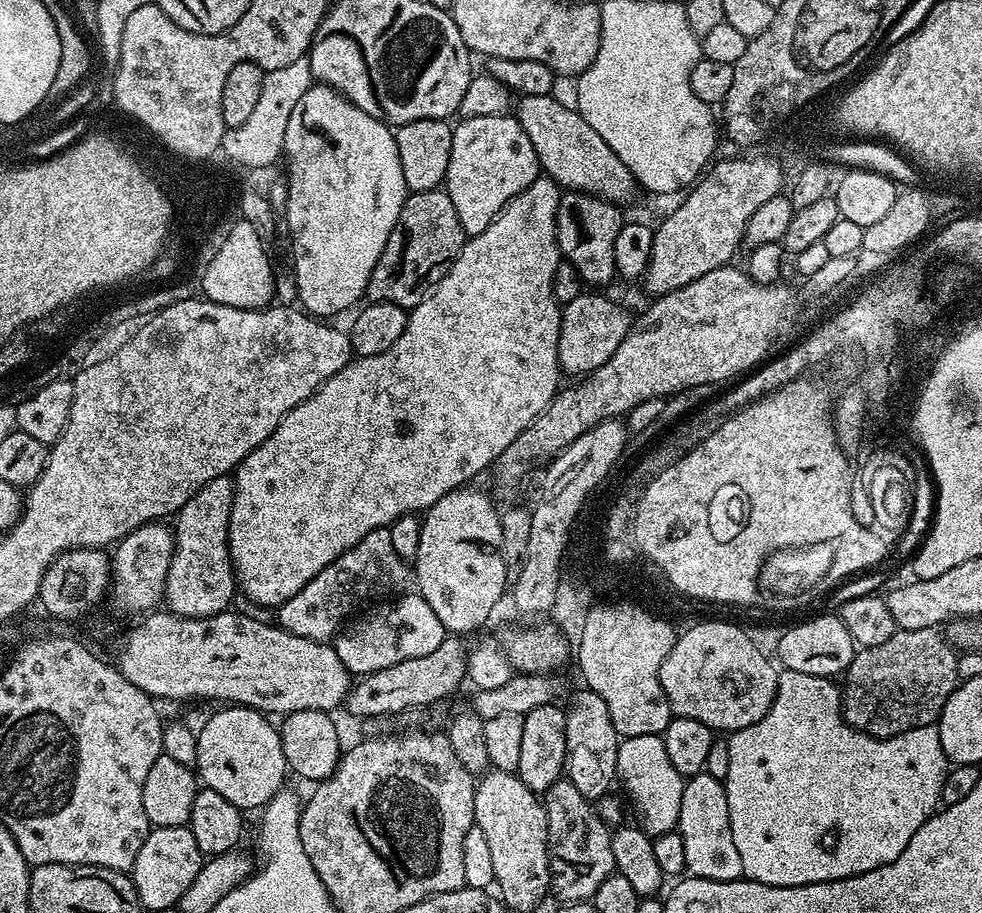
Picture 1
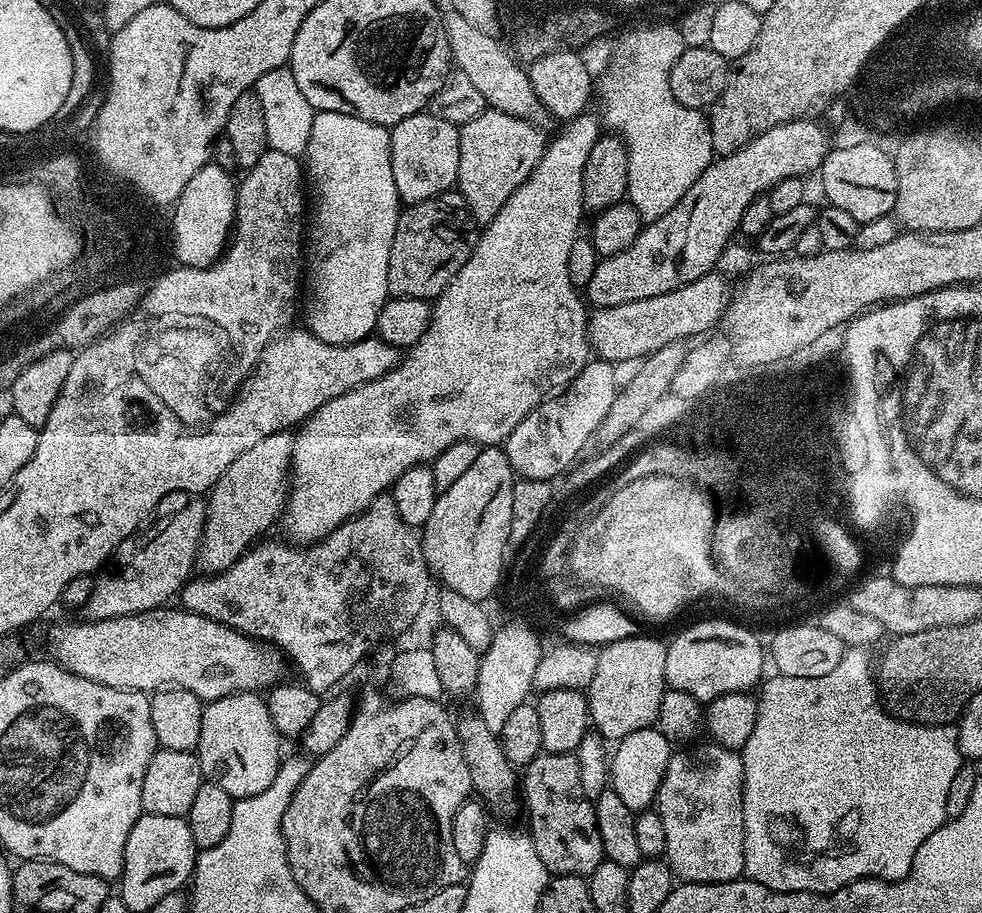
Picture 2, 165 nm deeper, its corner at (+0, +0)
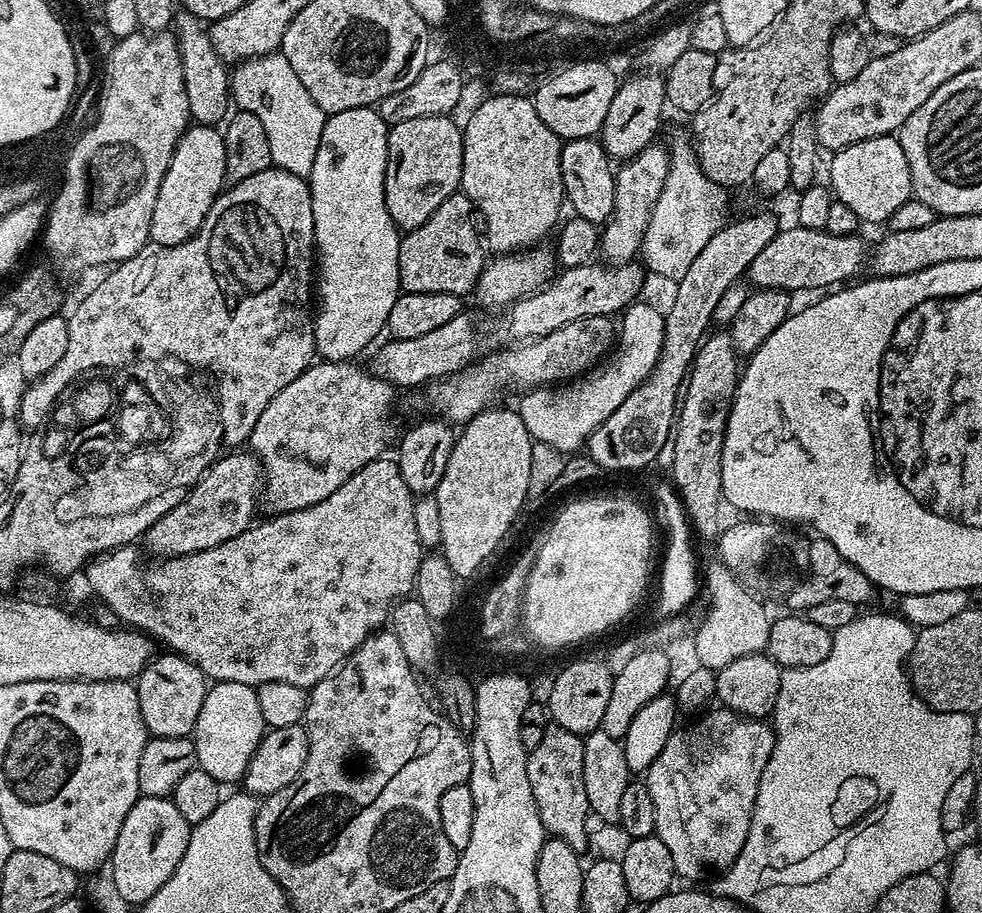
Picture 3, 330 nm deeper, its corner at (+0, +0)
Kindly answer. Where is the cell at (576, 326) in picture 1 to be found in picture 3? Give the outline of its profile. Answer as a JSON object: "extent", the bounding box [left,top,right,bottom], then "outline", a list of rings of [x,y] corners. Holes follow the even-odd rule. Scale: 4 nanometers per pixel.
{"extent":[747,227,866,294],"outline":[[[791,227],[781,230],[774,242],[770,242],[770,246],[766,246],[766,250],[762,250],[749,266],[747,279],[752,279],[757,289],[779,288],[789,294],[797,294],[803,288],[831,289],[849,281],[852,271],[863,260],[865,263],[866,248],[864,252],[864,244],[859,235],[839,236],[822,228]]]}

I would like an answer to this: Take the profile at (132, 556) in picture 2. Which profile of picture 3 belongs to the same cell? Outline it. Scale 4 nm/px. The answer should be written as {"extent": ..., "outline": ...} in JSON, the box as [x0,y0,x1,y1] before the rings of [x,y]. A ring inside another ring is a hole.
{"extent":[142,451,262,558],"outline":[[[234,451],[225,462],[213,465],[188,496],[178,502],[178,506],[162,514],[162,518],[158,518],[158,522],[148,528],[142,537],[143,543],[148,543],[149,550],[156,558],[185,556],[198,550],[210,550],[250,527],[261,492],[262,469],[259,460],[251,451]]]}

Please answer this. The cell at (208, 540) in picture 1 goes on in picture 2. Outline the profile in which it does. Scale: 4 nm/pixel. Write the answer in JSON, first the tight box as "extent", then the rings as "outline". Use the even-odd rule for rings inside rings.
{"extent":[195,430,292,574],"outline":[[[288,430],[262,438],[250,450],[238,454],[207,493],[206,518],[195,562],[195,567],[204,571],[201,573],[215,574],[232,566],[275,520],[277,523],[281,519],[290,487],[292,438]]]}

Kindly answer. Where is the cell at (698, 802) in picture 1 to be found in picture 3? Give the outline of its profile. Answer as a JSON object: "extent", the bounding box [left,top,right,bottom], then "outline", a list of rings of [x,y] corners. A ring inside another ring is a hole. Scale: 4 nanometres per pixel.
{"extent":[646,706,776,880],"outline":[[[723,706],[707,712],[701,720],[677,727],[646,773],[654,800],[655,835],[666,842],[677,877],[688,880],[723,874],[742,854],[758,782],[776,745],[776,733],[763,719],[740,716]]]}

